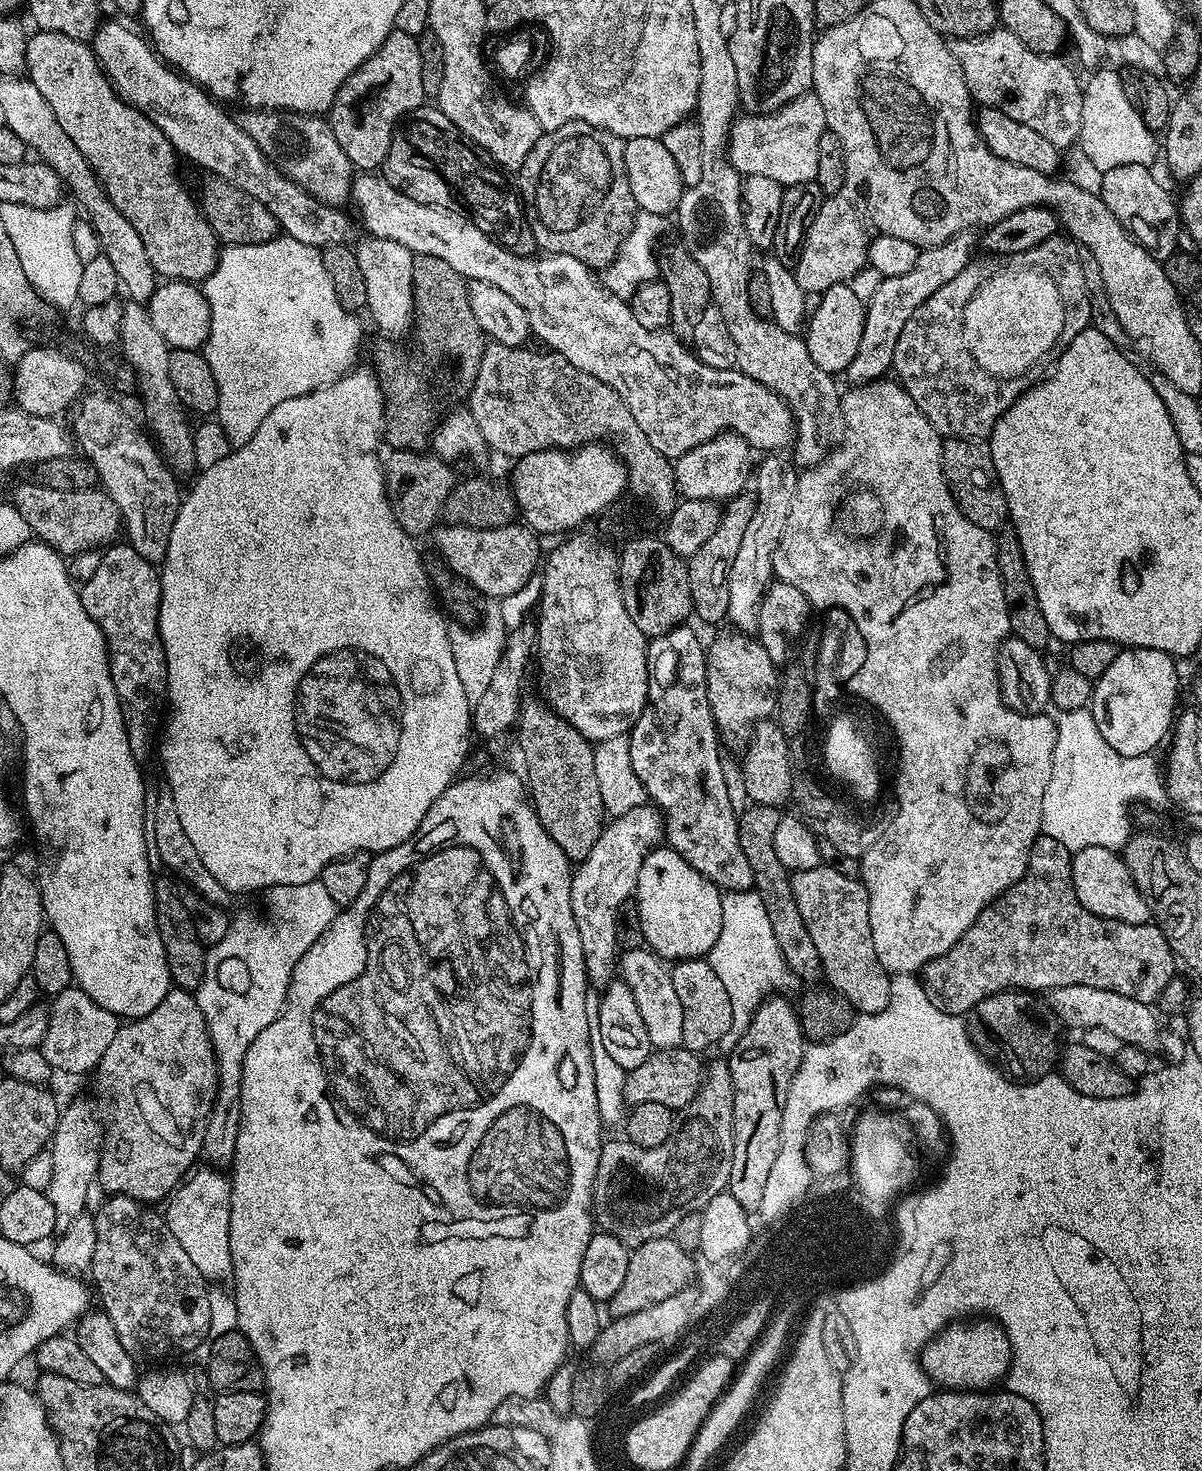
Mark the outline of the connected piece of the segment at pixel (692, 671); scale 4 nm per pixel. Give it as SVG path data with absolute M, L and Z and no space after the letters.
M689 626L671 628L669 632L664 632L660 636L653 636L648 643L648 700L645 708L641 712L635 725L627 734L630 746L630 761L633 763L634 774L644 783L645 794L655 807L659 808L664 818L664 835L666 837L667 847L673 848L678 855L686 858L698 874L702 874L710 883L724 892L746 892L754 885L754 870L750 870L750 862L746 859L746 854L742 854L742 842L738 838L740 822L738 815L731 809L729 795L726 794L726 783L722 774L722 745L716 730L714 714L710 710L708 701L708 683L706 682L706 666L708 657L706 655L705 641L700 641L696 637L696 632Z

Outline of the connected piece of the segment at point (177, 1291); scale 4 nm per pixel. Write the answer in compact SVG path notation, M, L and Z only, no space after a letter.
M120 1193L109 1195L106 1199L108 1200L104 1201L98 1212L94 1212L92 1216L95 1222L96 1243L94 1245L91 1266L88 1270L98 1288L102 1302L101 1307L108 1317L111 1318L111 1324L114 1326L114 1330L117 1331L123 1350L130 1354L133 1359L140 1362L143 1362L144 1359L154 1360L182 1352L193 1353L197 1351L199 1344L207 1339L210 1326L209 1285L204 1275L198 1270L198 1266L187 1257L186 1250L179 1245L178 1238L171 1233L169 1224L165 1222L163 1215L158 1210L156 1212L150 1209L153 1207L146 1205L143 1201L134 1200Z

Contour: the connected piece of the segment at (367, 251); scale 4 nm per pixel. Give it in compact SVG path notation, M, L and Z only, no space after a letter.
M376 236L364 238L360 245L355 245L354 251L358 267L362 269L362 278L366 278L367 315L372 315L377 326L388 336L400 336L407 328L409 331L416 315L412 286L414 253L406 250L402 242L379 240Z

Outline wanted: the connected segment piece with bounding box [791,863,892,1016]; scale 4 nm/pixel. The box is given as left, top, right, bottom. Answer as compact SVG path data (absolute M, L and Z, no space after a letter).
M820 863L814 870L802 870L791 873L794 900L798 902L798 910L802 913L802 922L806 922L806 930L818 949L820 971L823 979L830 988L842 995L852 1003L857 1013L873 1016L890 1002L890 974L878 962L878 954L874 954L874 938L870 934L870 906L868 905L868 891L857 877L846 877L837 870L830 869Z

